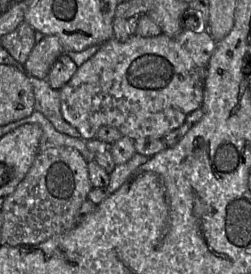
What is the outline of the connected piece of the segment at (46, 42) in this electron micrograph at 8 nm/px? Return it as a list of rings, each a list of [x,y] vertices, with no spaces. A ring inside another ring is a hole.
[[[44,35],[36,42],[23,64],[26,72],[36,78],[47,79],[51,66],[63,50],[64,47],[57,36]]]

